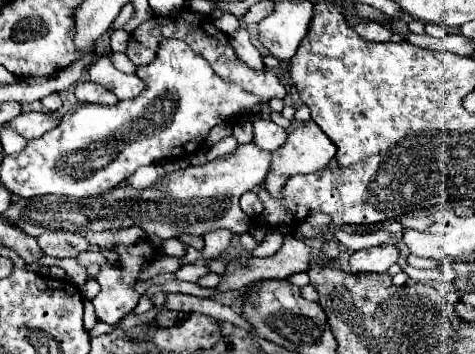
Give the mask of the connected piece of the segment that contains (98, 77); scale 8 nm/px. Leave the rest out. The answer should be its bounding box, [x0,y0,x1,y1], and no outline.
[89,56,145,100]

